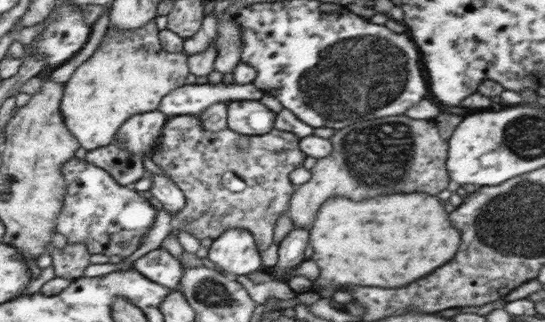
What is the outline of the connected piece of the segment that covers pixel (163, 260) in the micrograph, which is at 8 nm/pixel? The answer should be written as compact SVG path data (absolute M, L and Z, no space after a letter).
M163 248L148 251L133 262L133 267L136 272L143 273L148 280L155 281L171 290L175 290L182 276L181 264L177 258L172 257Z

